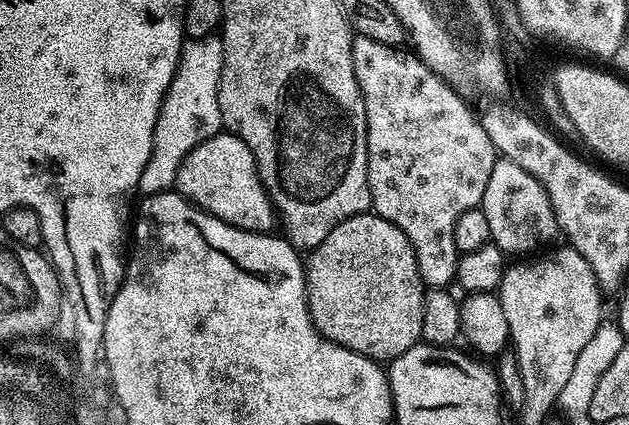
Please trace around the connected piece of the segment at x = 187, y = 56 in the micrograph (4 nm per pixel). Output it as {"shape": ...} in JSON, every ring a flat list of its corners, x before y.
{"shape":[[208,34,205,38,190,38,182,45,175,76,163,96,163,104,155,124,151,156,147,160,147,168,143,168,143,176,139,176,137,188,142,195,173,190,185,157,204,138,222,133,219,80,224,63,223,44,217,34]]}

